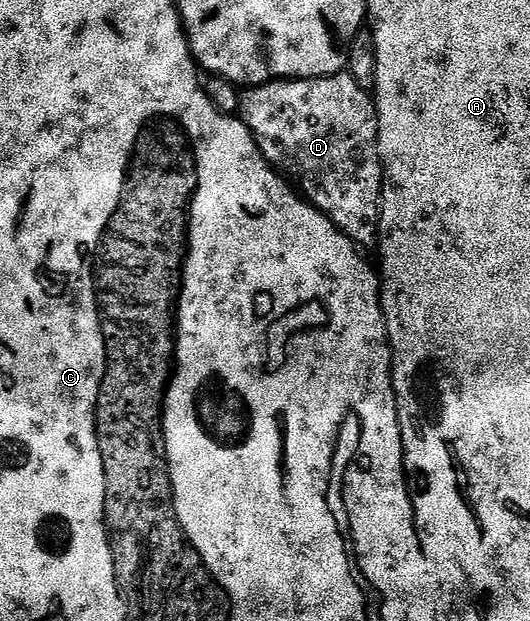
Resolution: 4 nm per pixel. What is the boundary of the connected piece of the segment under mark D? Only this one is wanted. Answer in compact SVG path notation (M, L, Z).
M349 71L330 77L269 81L242 93L239 116L257 138L257 146L269 164L292 179L305 200L326 213L358 247L376 246L385 168L379 155L374 94L368 93Z

